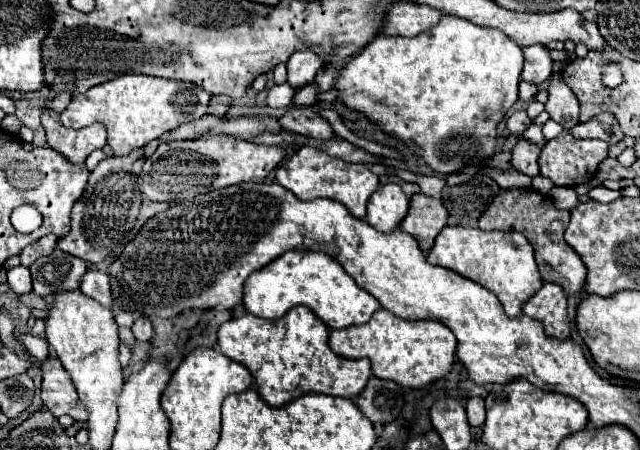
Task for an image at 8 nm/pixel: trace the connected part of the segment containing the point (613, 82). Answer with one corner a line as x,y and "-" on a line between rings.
607,64
603,70
603,84
609,88
615,88
623,82
623,72
617,64

